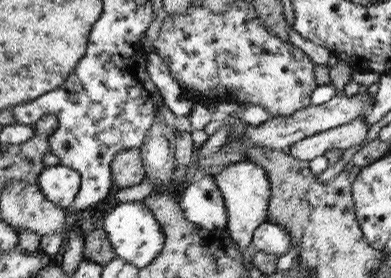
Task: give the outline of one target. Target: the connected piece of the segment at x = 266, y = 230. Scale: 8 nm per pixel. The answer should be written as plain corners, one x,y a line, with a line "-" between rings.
267,220
255,230
252,246
255,251
262,250
279,257
290,250
292,237
283,226

